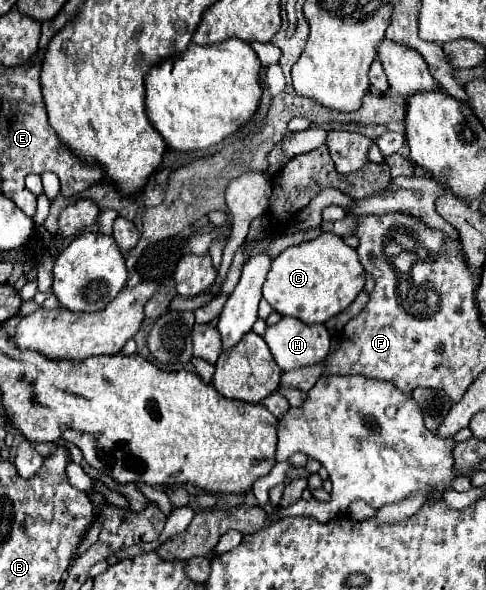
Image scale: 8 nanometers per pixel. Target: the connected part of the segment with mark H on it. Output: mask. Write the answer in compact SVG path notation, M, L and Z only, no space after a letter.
M288 316L268 326L264 340L282 372L318 364L330 348L330 334L324 324L304 324Z

